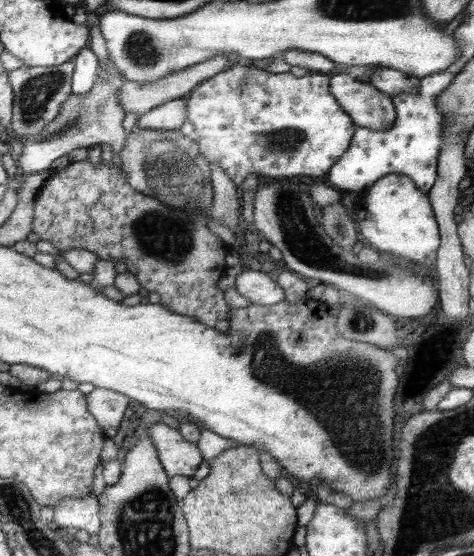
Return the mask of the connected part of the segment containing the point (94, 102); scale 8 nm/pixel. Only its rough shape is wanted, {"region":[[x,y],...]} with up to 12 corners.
{"region":[[106,62],[97,84],[74,94],[59,118],[28,135],[18,168],[37,174],[77,148],[109,143],[122,156],[130,133]]}

